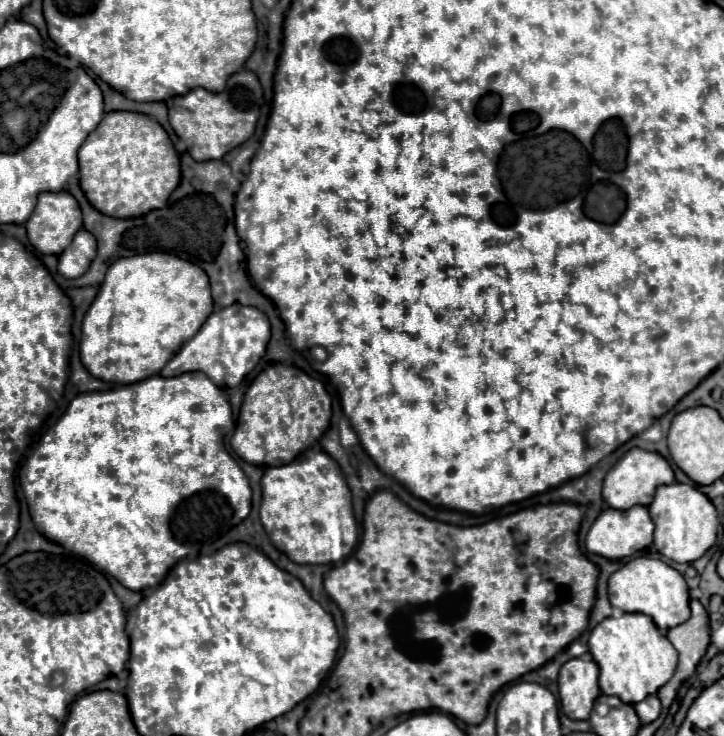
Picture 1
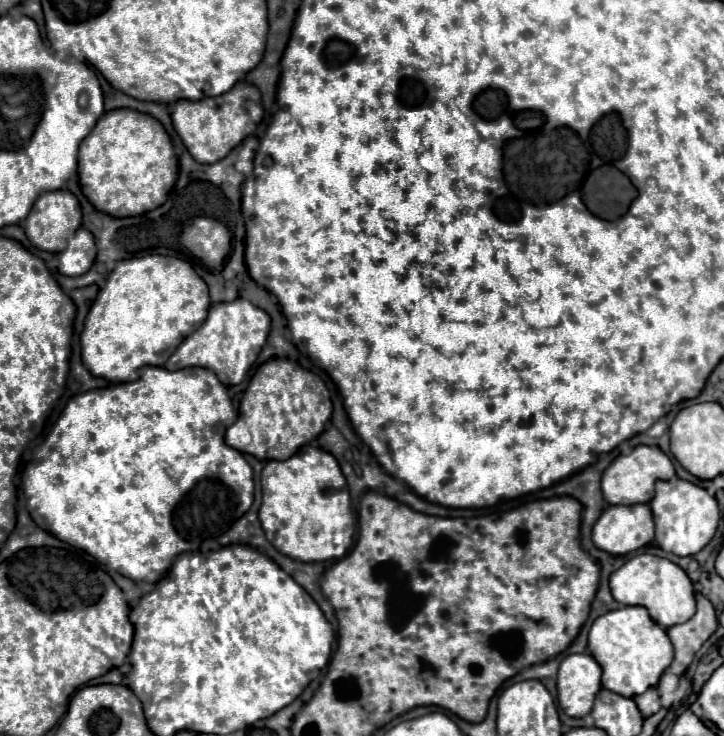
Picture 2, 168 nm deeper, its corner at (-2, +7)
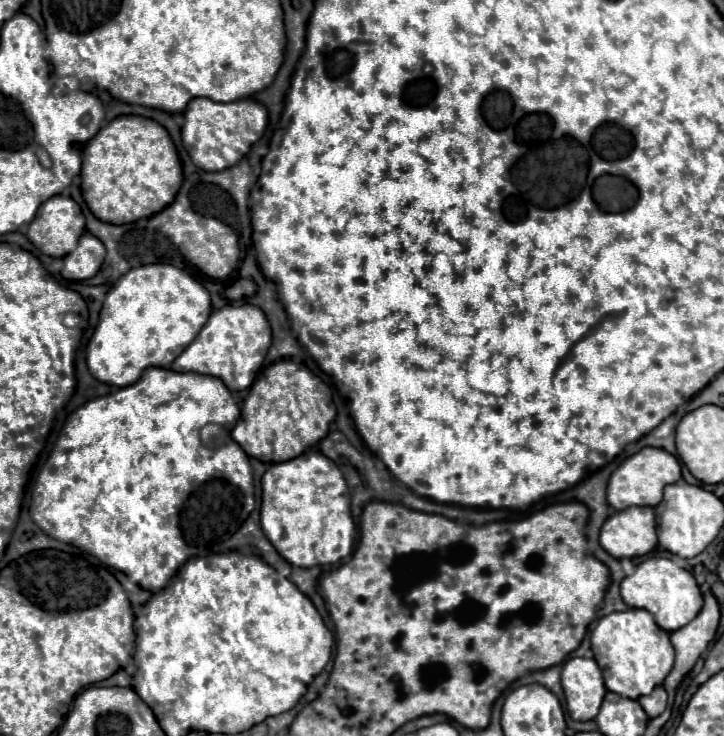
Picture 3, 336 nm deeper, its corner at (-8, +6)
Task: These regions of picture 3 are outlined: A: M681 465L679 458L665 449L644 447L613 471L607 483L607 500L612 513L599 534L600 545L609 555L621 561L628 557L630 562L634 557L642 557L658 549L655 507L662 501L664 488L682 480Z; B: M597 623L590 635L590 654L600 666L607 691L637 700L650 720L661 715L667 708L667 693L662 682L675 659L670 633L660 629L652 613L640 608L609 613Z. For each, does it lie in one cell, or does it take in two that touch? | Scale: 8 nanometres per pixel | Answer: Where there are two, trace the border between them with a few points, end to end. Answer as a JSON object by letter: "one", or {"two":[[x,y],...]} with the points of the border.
{"A":{"two":[[654,508],[647,505],[634,505],[622,510],[612,511]]},"B":{"two":[[661,686],[658,684],[648,694],[642,695],[637,700]]}}

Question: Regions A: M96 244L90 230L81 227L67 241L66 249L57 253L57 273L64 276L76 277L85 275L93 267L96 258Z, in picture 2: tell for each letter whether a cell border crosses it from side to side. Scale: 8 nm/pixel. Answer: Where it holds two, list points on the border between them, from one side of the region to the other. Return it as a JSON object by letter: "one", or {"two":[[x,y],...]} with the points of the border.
{"A":"one"}

